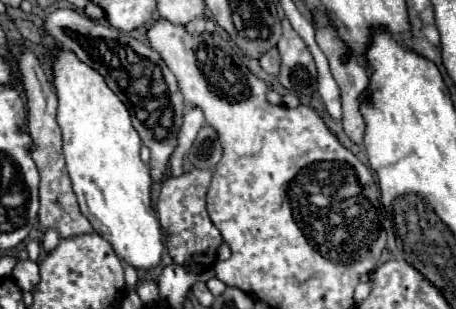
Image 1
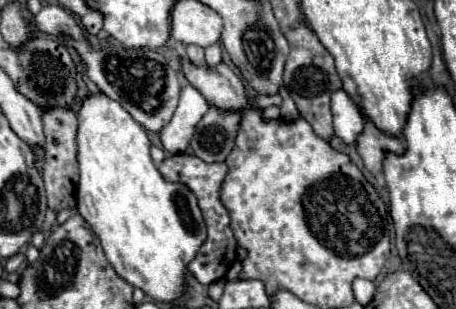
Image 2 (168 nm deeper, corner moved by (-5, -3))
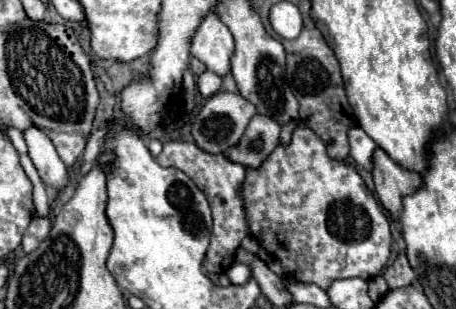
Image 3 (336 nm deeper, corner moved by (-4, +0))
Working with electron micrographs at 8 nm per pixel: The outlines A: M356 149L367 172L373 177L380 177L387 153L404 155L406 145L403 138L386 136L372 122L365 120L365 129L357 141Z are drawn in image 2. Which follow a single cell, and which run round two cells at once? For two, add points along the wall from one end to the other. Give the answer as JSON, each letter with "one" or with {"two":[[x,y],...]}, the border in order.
{"A":"one"}

